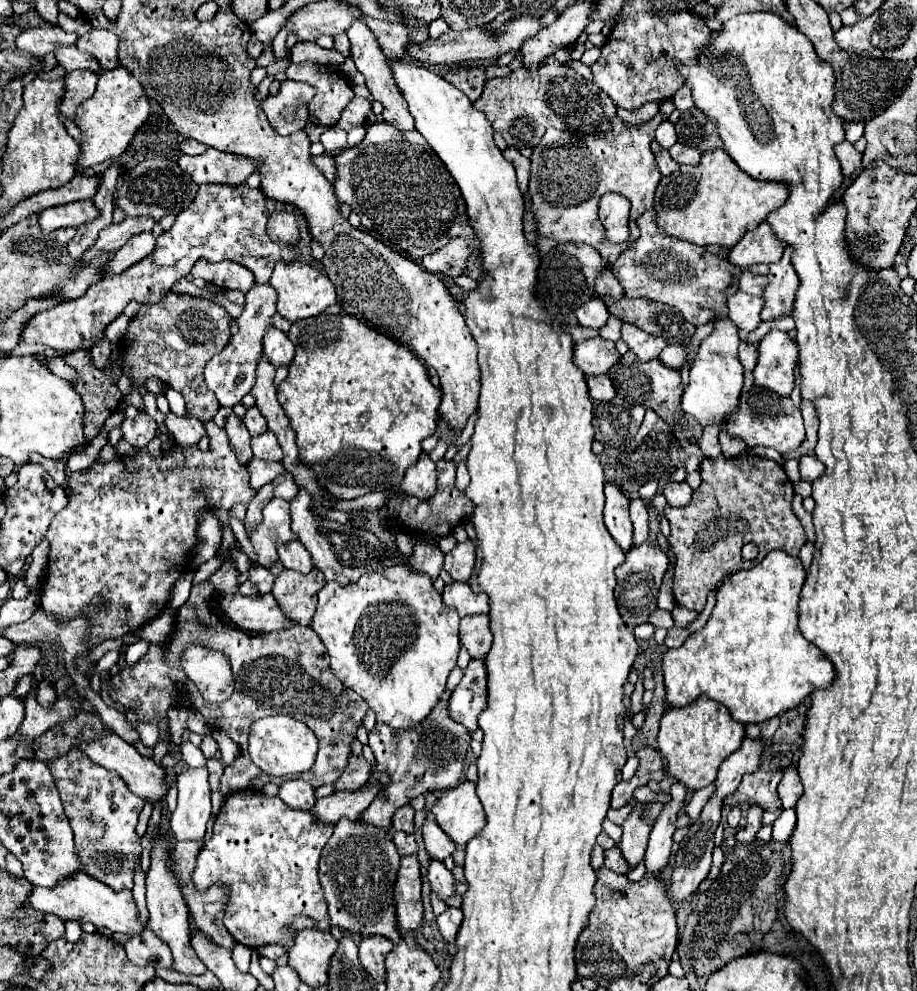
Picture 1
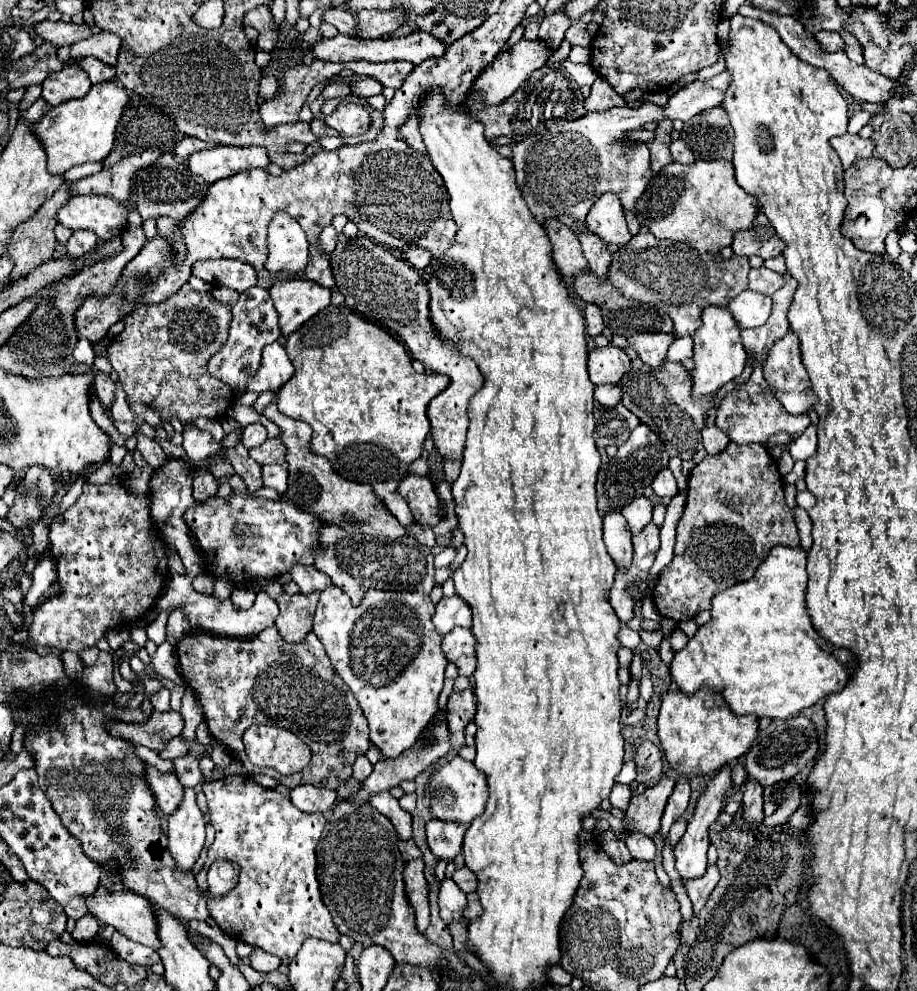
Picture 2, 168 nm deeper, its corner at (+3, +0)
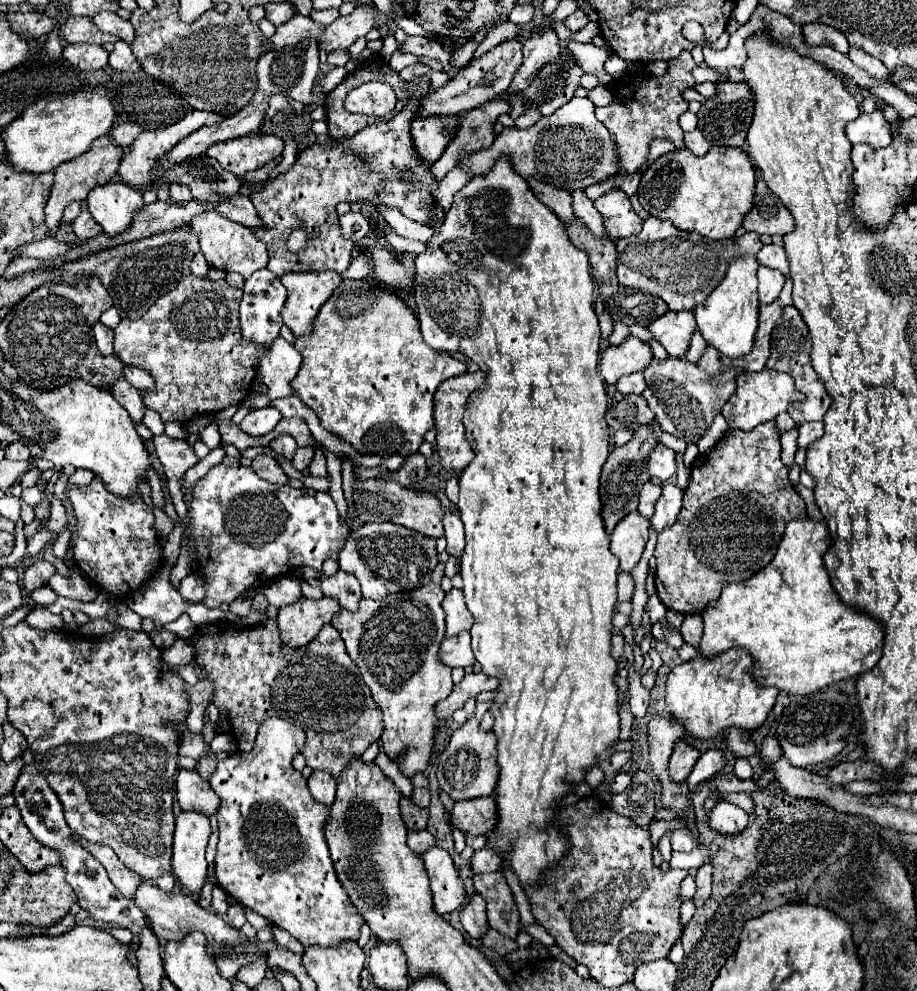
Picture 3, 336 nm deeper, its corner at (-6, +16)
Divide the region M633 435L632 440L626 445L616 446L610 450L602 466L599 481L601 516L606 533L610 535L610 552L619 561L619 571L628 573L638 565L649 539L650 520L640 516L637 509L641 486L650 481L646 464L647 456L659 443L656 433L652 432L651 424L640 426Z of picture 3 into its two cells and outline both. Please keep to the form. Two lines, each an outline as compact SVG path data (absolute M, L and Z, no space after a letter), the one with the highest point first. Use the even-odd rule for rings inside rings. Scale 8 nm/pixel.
M651 424L640 426L634 431L632 440L626 445L616 446L610 450L606 462L602 466L599 481L599 495L601 501L601 516L608 535L612 535L614 528L626 515L636 512L639 506L639 492L641 486L650 481L647 470L647 456L657 447L659 440L652 432Z
M638 511L626 515L610 535L610 552L619 561L619 571L630 573L638 565L648 543L650 520Z

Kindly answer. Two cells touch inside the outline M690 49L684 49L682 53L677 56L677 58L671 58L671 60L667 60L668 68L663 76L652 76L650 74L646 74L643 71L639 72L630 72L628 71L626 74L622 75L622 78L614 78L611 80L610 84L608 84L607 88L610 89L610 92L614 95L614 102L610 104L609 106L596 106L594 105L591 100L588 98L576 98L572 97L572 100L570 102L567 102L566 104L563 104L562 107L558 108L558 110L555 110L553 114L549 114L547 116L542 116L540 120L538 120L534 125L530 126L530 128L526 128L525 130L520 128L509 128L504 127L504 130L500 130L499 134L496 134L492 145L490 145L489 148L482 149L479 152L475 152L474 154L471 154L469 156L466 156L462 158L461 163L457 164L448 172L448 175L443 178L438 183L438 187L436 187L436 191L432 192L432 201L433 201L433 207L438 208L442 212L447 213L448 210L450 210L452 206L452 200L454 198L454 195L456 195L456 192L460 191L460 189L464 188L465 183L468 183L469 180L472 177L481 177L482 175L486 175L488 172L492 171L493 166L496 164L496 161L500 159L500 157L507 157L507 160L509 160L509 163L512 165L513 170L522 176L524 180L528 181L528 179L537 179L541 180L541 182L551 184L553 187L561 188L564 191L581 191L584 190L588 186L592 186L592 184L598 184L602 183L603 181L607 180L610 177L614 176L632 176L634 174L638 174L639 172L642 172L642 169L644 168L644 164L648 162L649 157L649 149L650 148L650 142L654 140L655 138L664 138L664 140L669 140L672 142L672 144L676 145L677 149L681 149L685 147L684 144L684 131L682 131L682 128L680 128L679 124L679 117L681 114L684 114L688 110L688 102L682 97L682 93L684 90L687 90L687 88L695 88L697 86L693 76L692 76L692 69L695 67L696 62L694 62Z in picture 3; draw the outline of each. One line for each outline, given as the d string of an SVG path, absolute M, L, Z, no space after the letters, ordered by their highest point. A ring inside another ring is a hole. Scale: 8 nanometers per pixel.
M684 49L677 58L667 60L668 68L663 76L628 71L622 78L614 78L608 84L614 102L609 106L596 106L595 116L612 133L613 144L619 155L619 171L615 176L632 176L642 172L644 164L648 162L650 142L655 138L669 140L677 149L685 147L685 133L678 125L678 119L689 107L682 93L687 88L697 86L692 76L692 69L696 65L694 61L690 49Z
M572 97L553 114L542 116L525 130L504 127L496 134L492 145L462 158L438 183L432 192L433 207L447 213L456 192L464 188L472 177L481 177L492 171L500 157L507 157L513 170L524 180L537 179L564 191L581 191L592 184L602 183L619 171L619 155L613 144L612 133L595 116L595 105L588 98Z

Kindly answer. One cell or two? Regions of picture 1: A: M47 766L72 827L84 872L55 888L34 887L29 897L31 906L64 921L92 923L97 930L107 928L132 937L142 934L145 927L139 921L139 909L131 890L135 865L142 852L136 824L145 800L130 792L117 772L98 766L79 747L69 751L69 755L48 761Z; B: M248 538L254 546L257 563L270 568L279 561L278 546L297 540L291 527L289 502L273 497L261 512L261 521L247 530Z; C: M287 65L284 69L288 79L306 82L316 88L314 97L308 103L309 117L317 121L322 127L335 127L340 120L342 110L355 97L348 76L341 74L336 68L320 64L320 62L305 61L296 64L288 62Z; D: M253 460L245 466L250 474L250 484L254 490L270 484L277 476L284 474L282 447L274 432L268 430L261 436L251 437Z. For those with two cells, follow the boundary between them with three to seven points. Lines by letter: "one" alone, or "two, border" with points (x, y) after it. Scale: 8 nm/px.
A: two, border (84, 872), (106, 883), (115, 890), (128, 889), (130, 891)
B: one
C: one
D: two, border (253, 458), (267, 460), (280, 461)

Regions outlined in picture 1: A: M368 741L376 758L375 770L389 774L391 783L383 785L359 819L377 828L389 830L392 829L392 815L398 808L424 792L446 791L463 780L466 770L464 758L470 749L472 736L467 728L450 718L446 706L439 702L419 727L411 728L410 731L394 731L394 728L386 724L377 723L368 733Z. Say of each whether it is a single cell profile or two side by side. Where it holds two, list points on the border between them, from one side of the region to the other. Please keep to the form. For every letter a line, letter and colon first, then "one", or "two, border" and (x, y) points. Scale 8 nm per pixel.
A: one

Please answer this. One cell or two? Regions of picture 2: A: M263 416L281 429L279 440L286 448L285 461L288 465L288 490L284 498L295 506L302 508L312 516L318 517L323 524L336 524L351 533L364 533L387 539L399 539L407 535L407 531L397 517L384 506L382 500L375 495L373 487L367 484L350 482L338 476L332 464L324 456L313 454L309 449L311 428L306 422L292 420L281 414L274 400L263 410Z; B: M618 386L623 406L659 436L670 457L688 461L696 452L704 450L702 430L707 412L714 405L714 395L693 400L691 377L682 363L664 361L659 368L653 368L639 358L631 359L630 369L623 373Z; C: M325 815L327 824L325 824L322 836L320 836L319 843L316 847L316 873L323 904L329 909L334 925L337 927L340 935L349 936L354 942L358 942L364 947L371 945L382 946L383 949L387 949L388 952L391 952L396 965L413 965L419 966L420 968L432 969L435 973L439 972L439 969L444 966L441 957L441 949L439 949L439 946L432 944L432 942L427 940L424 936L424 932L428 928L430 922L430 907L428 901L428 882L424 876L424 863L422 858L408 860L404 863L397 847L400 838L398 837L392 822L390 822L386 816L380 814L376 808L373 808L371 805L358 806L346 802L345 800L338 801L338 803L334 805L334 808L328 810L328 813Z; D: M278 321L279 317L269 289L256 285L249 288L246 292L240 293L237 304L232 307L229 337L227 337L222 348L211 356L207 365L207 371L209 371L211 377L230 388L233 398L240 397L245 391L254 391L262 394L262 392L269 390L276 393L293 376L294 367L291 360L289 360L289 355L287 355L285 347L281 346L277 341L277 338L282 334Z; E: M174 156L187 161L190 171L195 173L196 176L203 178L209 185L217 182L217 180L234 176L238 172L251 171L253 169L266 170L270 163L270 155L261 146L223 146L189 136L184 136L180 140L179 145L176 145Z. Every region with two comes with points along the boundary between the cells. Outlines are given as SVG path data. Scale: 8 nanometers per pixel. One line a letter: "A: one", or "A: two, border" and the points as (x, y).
A: one
B: one
C: two, border (404, 863), (402, 871), (404, 893), (408, 904), (413, 910), (415, 927), (423, 934)
D: two, border (276, 341), (269, 343), (261, 351), (260, 363), (257, 370), (246, 382), (246, 390)
E: two, border (215, 146), (199, 150), (185, 160)

